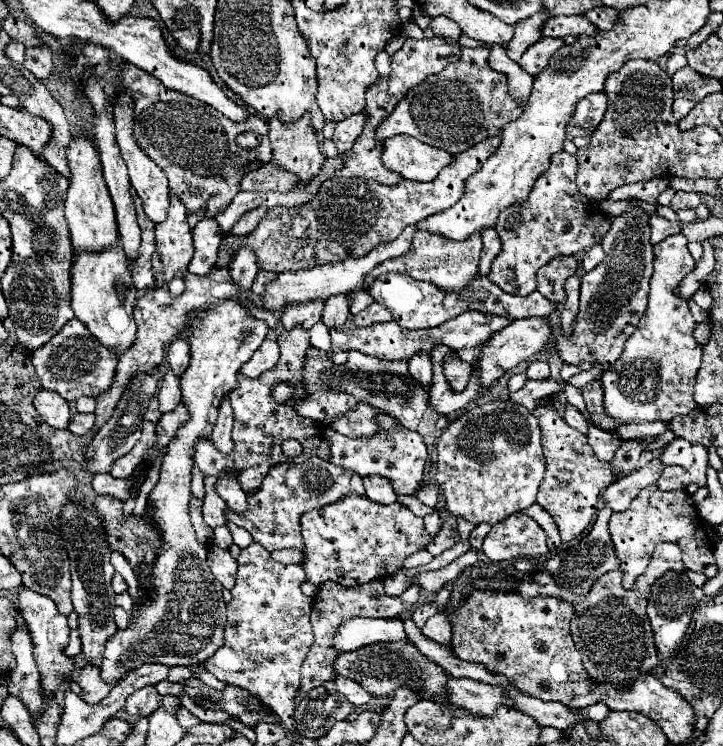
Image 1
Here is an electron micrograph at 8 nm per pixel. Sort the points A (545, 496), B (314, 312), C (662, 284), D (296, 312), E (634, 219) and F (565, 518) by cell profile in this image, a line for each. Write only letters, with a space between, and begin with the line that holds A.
A F
B D
C
E

